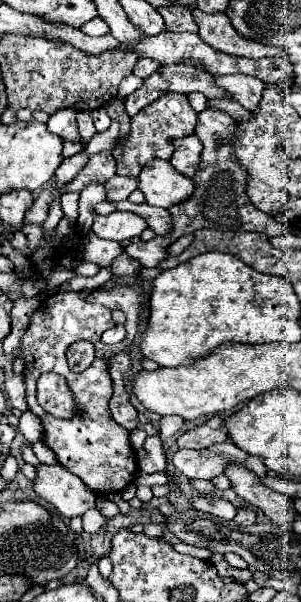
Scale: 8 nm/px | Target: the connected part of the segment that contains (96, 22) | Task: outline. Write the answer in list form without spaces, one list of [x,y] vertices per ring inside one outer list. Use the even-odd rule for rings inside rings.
[[[96,16],[94,20],[88,20],[86,24],[82,24],[80,30],[84,34],[88,34],[88,36],[104,36],[104,34],[108,34],[108,26],[100,16]]]

